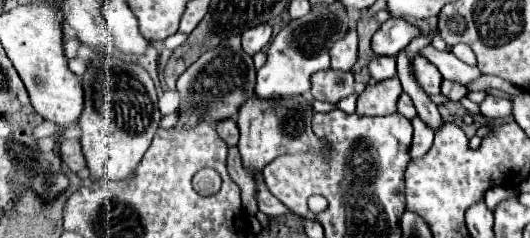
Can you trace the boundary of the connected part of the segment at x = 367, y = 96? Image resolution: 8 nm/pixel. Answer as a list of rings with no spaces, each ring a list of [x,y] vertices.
[[[398,78],[368,84],[358,96],[356,114],[360,114],[360,116],[394,114],[400,94],[402,94],[402,86],[400,86]]]

